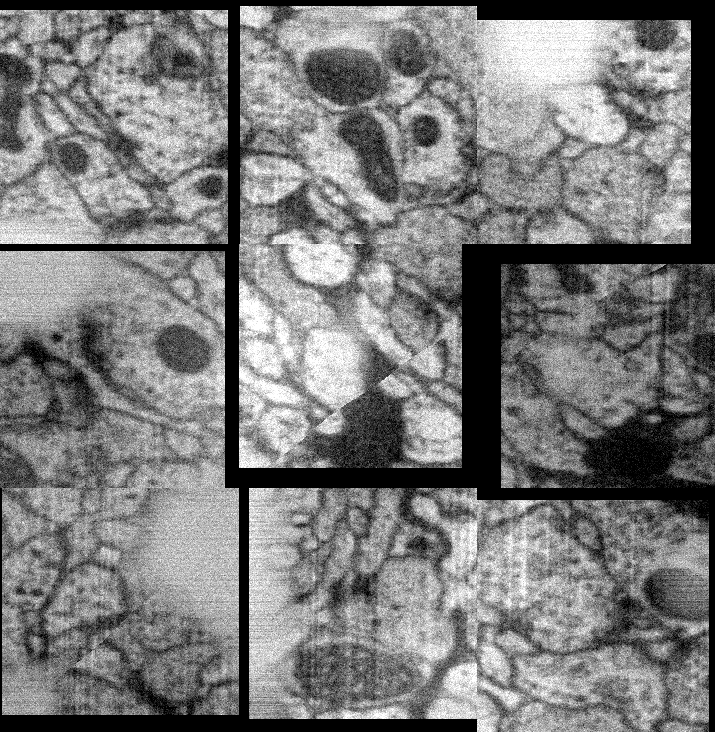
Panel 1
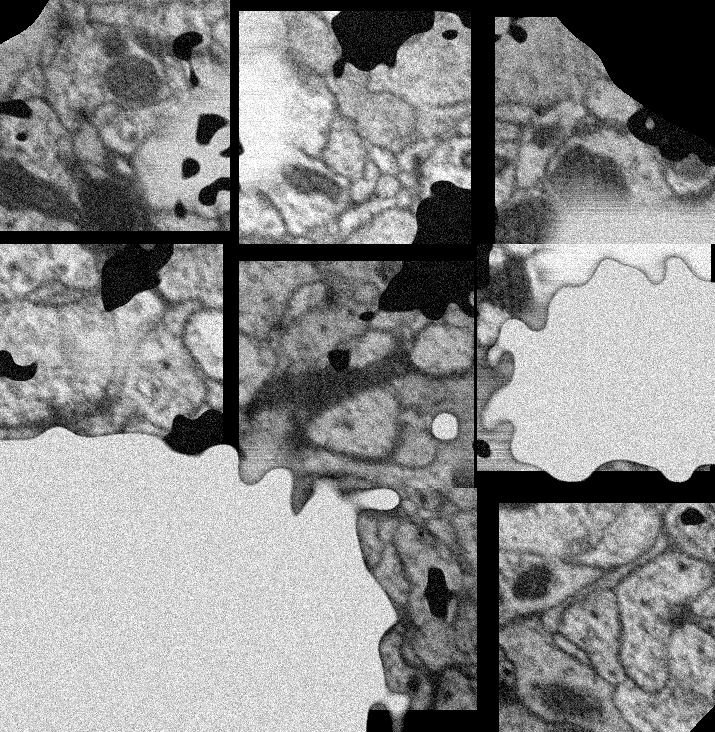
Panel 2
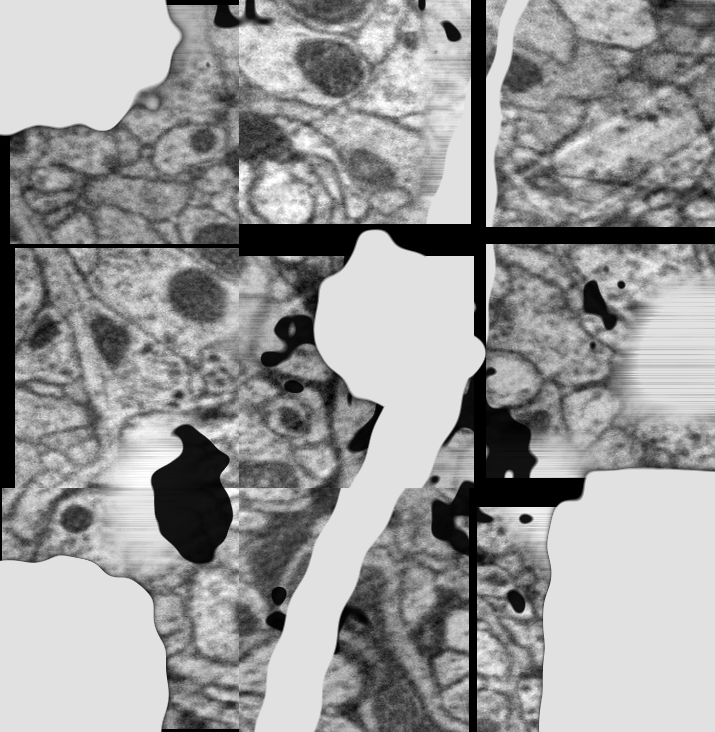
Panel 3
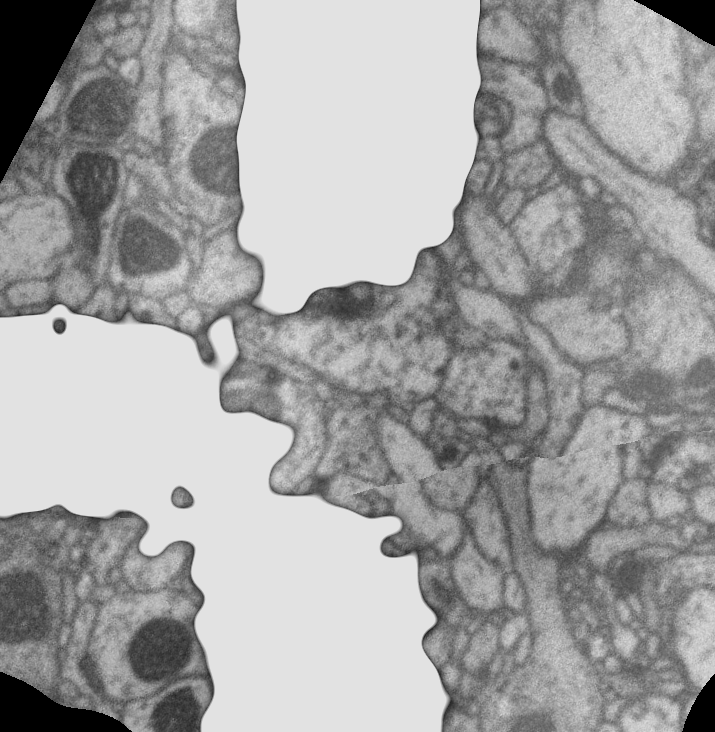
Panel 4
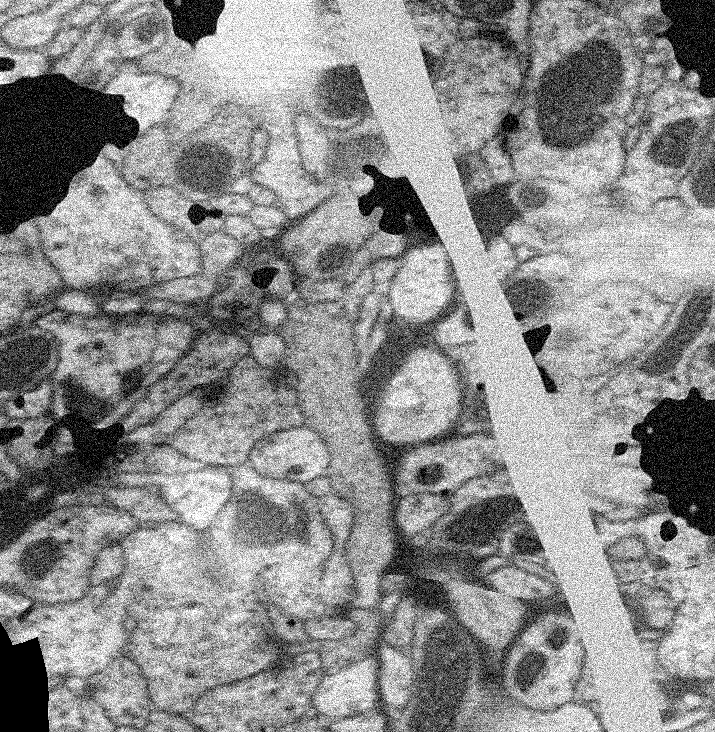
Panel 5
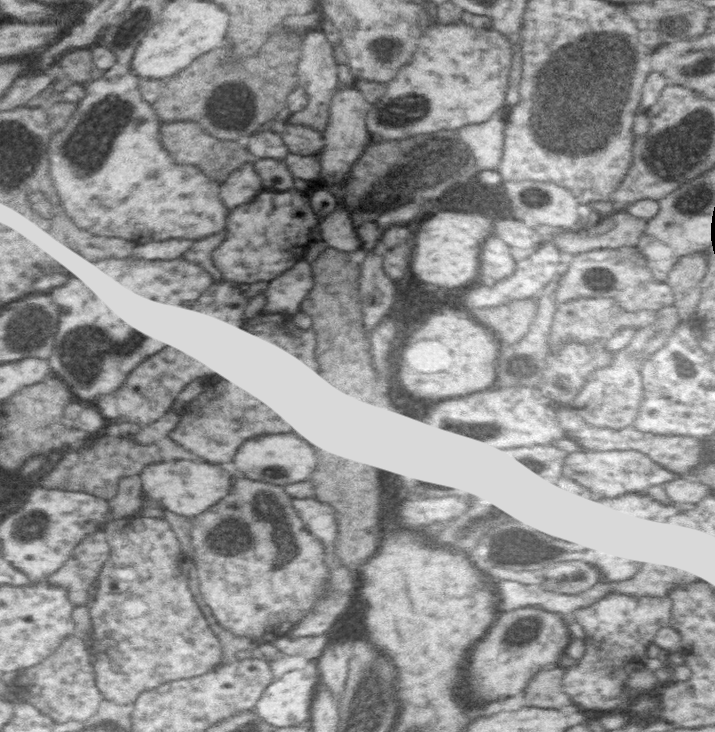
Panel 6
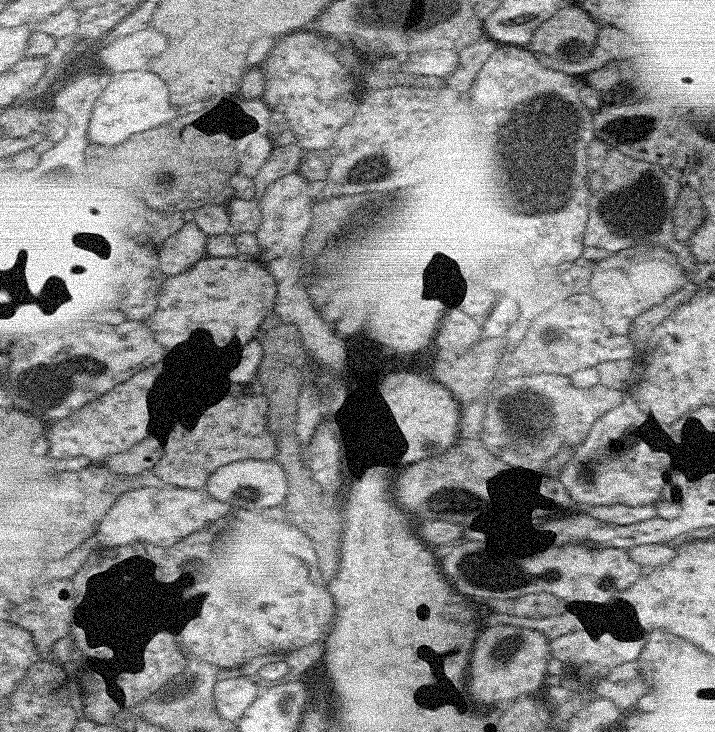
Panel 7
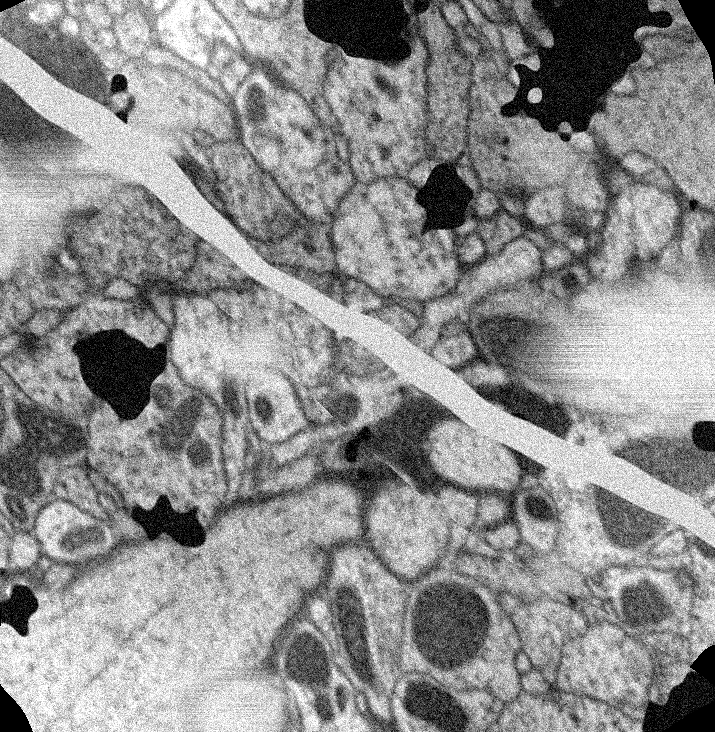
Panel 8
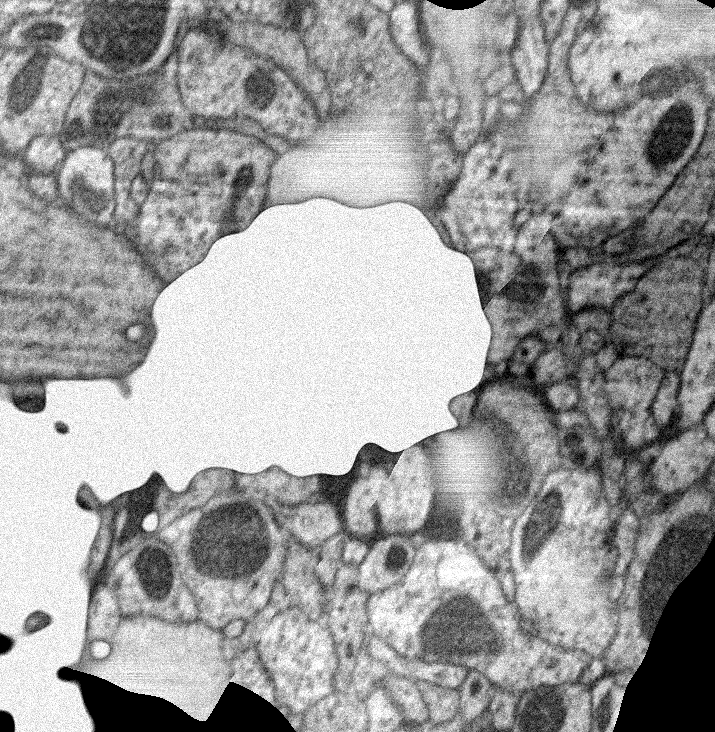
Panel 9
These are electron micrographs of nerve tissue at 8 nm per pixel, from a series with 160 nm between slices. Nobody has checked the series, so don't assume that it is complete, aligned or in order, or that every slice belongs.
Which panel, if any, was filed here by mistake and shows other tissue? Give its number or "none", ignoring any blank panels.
4

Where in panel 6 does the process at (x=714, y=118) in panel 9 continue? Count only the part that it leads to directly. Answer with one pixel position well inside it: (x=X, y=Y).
(x=189, y=146)

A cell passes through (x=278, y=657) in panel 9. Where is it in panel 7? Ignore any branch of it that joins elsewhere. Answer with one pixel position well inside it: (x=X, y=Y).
(x=641, y=276)

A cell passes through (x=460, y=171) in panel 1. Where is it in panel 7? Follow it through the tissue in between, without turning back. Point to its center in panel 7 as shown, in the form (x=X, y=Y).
(x=254, y=147)

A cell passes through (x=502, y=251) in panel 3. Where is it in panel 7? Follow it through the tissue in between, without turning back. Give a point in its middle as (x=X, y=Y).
(x=118, y=421)

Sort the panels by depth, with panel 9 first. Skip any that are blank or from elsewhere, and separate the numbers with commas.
9, 8, 7, 6, 5, 3, 2, 1

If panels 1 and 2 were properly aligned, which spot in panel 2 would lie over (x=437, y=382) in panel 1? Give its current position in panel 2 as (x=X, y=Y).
(x=254, y=323)

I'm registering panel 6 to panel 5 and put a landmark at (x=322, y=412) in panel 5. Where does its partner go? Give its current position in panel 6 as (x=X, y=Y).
(x=330, y=368)

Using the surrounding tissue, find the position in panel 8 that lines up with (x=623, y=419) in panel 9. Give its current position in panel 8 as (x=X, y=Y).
(x=578, y=228)

